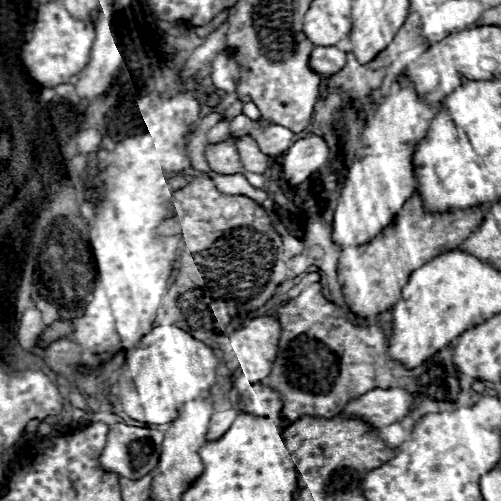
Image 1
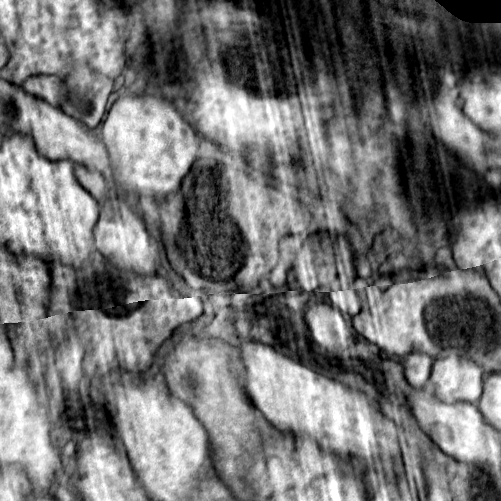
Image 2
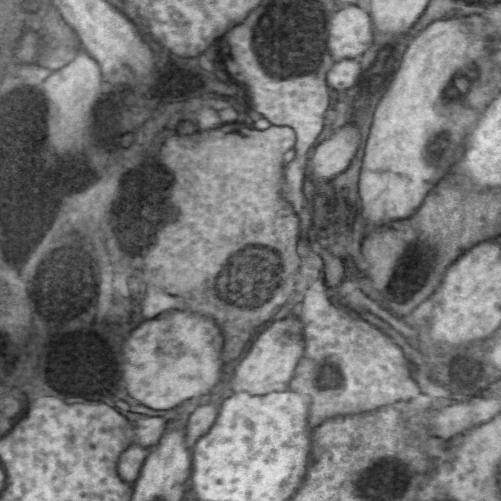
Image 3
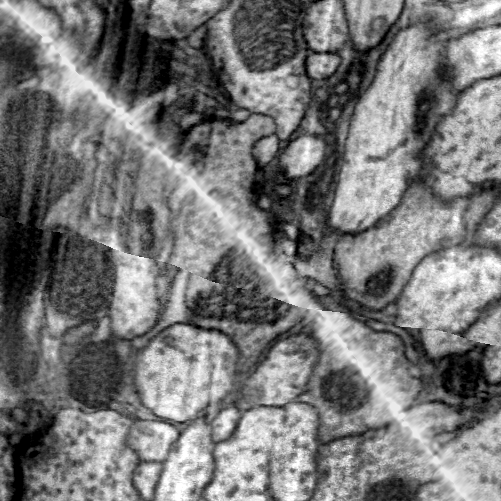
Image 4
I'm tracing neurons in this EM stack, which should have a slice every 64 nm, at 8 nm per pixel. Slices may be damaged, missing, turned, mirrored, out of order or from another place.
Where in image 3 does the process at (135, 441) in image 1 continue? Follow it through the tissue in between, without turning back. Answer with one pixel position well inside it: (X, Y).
(148, 431)

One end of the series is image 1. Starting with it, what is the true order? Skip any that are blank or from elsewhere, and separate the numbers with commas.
1, 2, 4, 3

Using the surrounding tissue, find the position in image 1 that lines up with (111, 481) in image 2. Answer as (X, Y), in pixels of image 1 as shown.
(500, 337)

